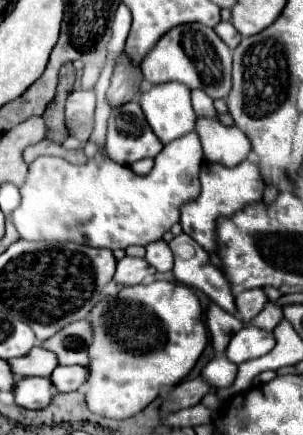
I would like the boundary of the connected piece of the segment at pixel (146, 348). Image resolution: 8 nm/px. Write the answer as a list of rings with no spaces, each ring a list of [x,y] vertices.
[[[153,281],[149,285],[123,287],[115,299],[97,303],[89,315],[93,323],[93,343],[89,345],[89,379],[85,383],[87,405],[93,413],[111,417],[111,419],[127,419],[145,409],[163,387],[173,387],[181,383],[199,355],[207,345],[207,327],[203,325],[203,307],[199,297],[181,283]]]

